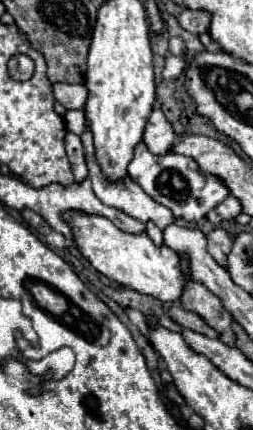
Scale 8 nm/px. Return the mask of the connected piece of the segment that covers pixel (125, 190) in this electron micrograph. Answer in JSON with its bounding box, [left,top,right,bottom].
[83,130,173,230]

